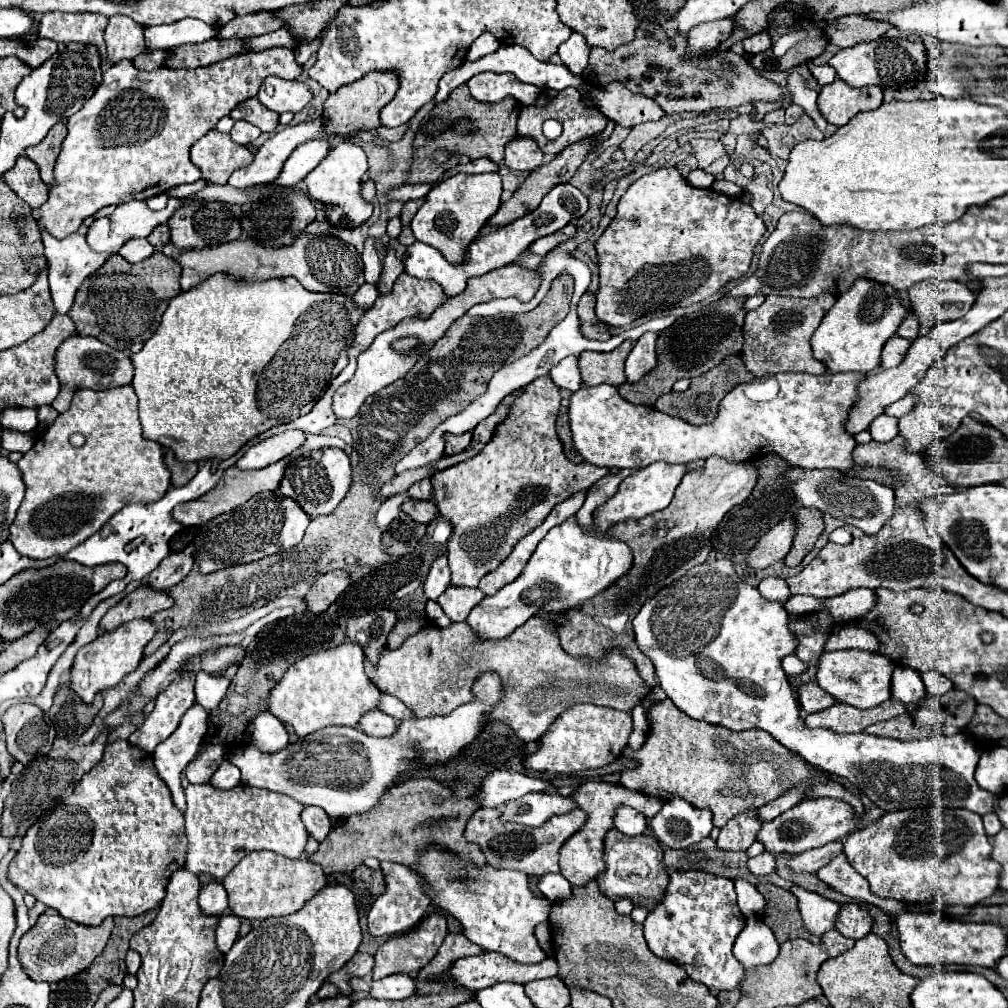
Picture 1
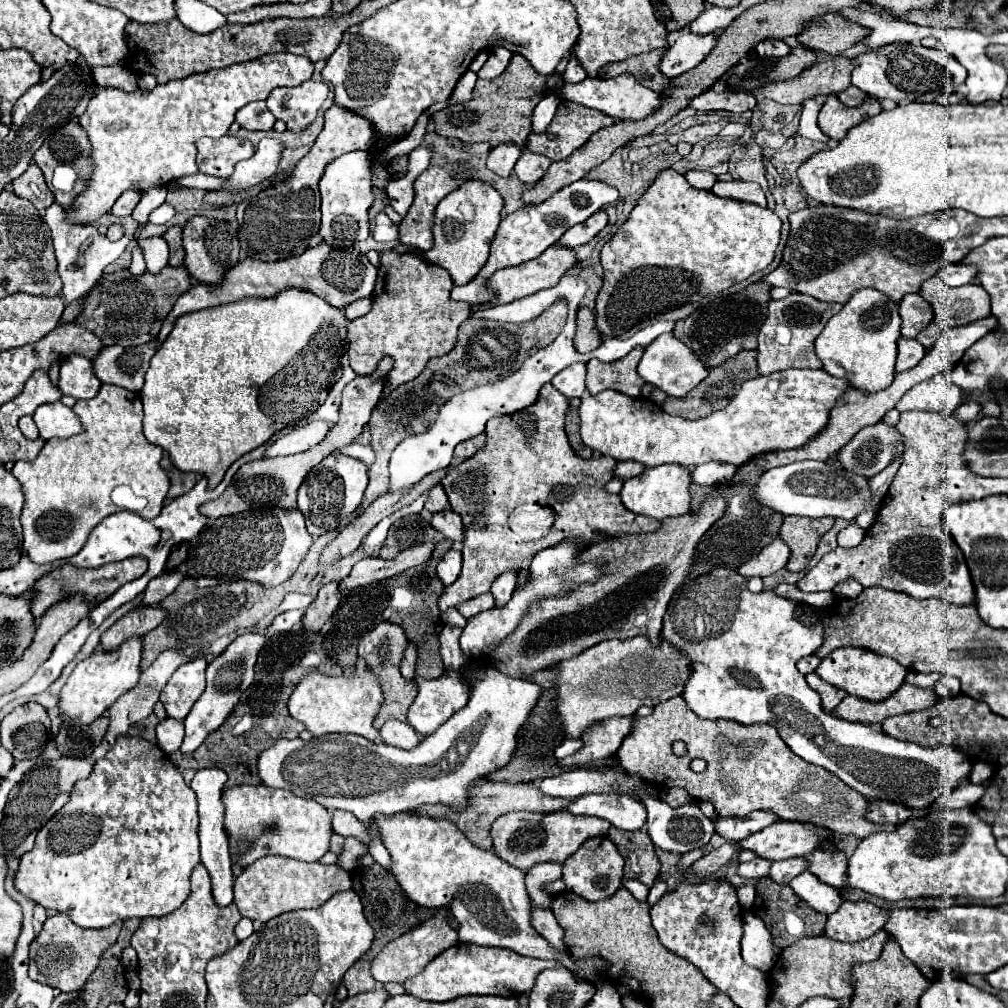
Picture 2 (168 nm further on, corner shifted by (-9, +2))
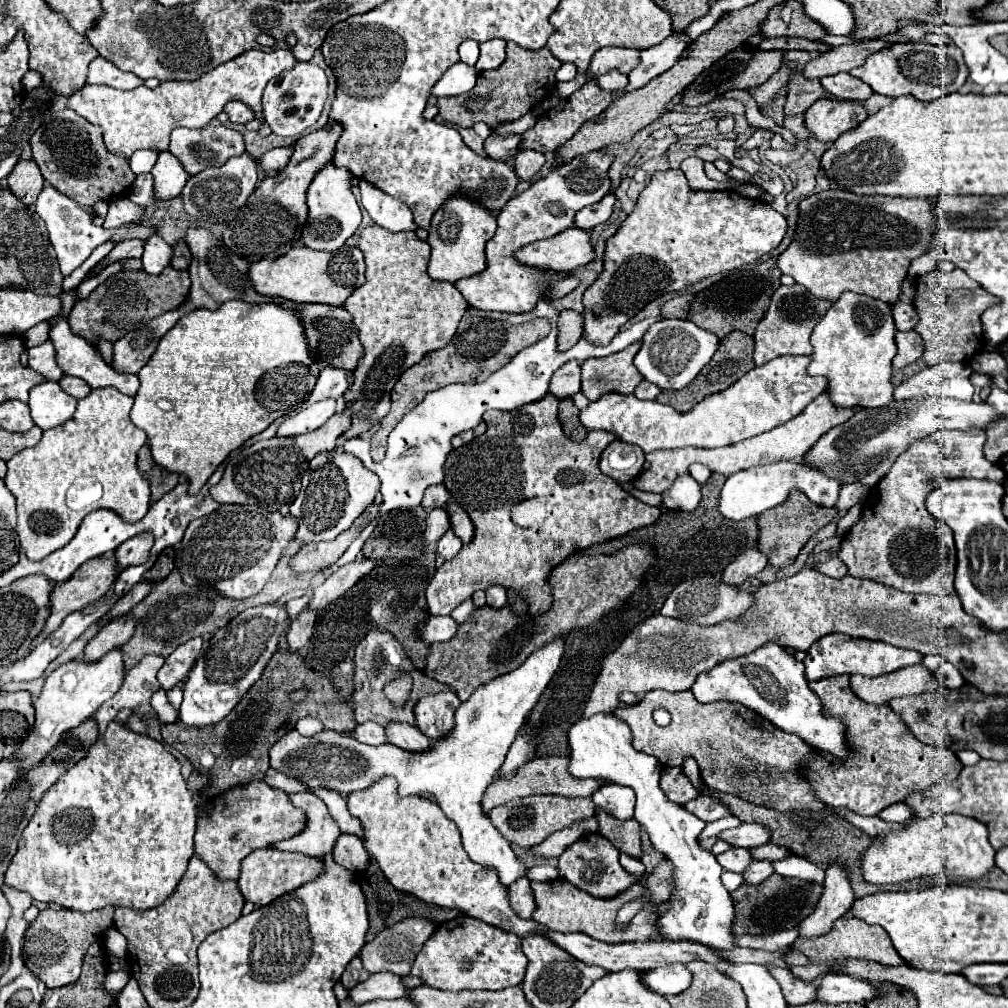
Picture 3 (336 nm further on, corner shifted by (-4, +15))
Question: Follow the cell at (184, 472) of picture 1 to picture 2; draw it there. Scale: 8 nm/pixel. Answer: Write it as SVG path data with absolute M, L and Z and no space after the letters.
M165 454L165 456L161 458L161 468L163 468L163 470L169 474L169 478L171 478L169 498L177 498L177 496L189 492L189 490L195 486L195 482L197 482L197 474L195 474L195 472L181 472L181 470L177 470L177 468L173 466L169 454Z

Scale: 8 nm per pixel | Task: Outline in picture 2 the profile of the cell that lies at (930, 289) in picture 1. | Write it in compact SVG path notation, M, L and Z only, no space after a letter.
M933 276L929 278L923 286L921 286L921 292L919 292L931 306L933 306L933 320L931 324L917 336L917 340L925 346L925 348L931 348L935 338L947 330L949 326L959 326L959 324L969 324L973 320L979 320L979 318L985 318L991 310L989 306L989 294L979 286L979 284L965 284L965 286L959 286L959 288L951 288L943 282L941 276Z

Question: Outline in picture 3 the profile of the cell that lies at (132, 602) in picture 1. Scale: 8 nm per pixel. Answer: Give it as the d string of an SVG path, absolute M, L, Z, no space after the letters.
M128 615L124 617L118 617L110 623L106 623L98 635L86 645L84 649L84 657L82 661L86 663L92 663L92 661L98 661L100 657L104 657L108 651L116 649L116 647L122 647L134 633L134 627L136 627L136 621Z

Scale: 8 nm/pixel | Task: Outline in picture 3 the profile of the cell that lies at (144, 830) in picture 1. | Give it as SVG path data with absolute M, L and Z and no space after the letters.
M112 721L88 755L68 769L40 799L8 865L6 885L26 891L36 901L56 903L82 913L106 905L152 909L164 903L180 883L194 855L194 833L196 805L180 773L178 759L162 743Z

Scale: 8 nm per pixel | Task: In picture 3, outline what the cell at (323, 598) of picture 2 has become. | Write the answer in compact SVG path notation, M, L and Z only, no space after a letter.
M304 609L290 625L288 633L286 633L286 641L288 641L288 649L292 653L298 653L312 637L314 631L314 623L316 623L316 611Z

